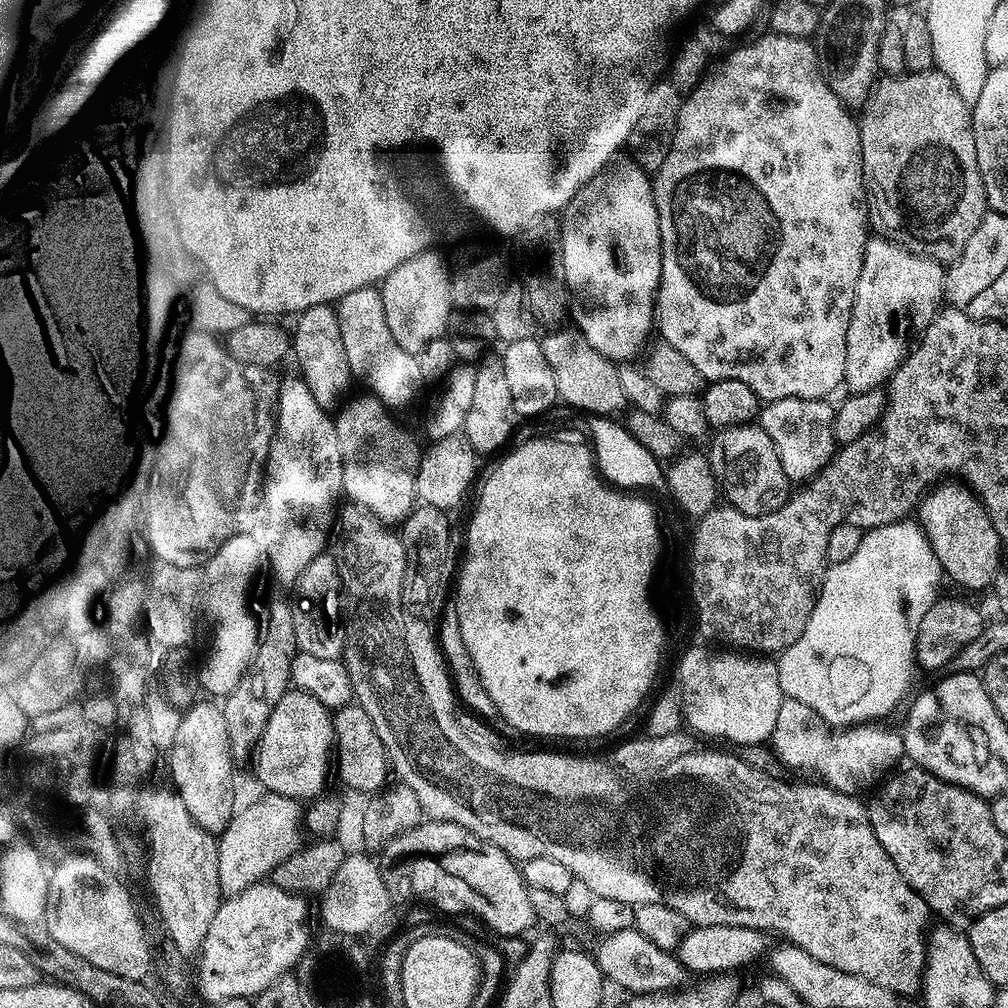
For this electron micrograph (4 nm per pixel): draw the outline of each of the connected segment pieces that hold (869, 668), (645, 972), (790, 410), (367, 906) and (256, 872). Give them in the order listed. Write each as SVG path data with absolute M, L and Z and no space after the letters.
M905 518L896 524L887 524L877 528L869 528L864 533L862 542L858 545L858 550L846 562L838 562L831 565L824 573L824 584L820 587L820 594L816 598L816 605L806 622L806 630L786 651L779 653L778 667L780 669L780 688L785 697L798 699L804 702L811 709L816 710L829 726L853 726L861 722L876 722L879 716L884 716L887 712L892 712L900 704L900 699L908 692L908 687L912 684L912 668L916 664L916 631L918 622L922 622L926 610L938 599L936 587L942 579L942 569L939 560L934 554L930 542L924 536L924 529L920 527L915 519Z
M635 927L609 932L601 940L604 941L594 949L594 955L596 965L602 970L609 985L617 984L618 987L625 988L625 993L639 994L668 992L679 989L685 983L686 969L677 957L672 952L654 946L654 942L636 931Z
M782 398L769 400L761 407L758 417L759 427L764 428L766 434L770 434L770 442L774 442L774 450L778 450L782 470L786 470L789 481L811 480L832 461L837 453L838 445L834 438L836 408L828 403L827 399Z
M345 855L342 866L338 866L338 874L329 882L322 892L324 901L320 904L320 916L324 919L323 927L342 934L363 937L363 932L375 920L380 920L394 904L393 893L386 890L386 882L382 882L380 865L368 856Z
M261 795L261 800L233 811L232 821L218 836L218 882L225 897L238 894L261 883L278 862L286 862L290 854L302 847L300 831L306 828L306 812L301 801L285 796Z

